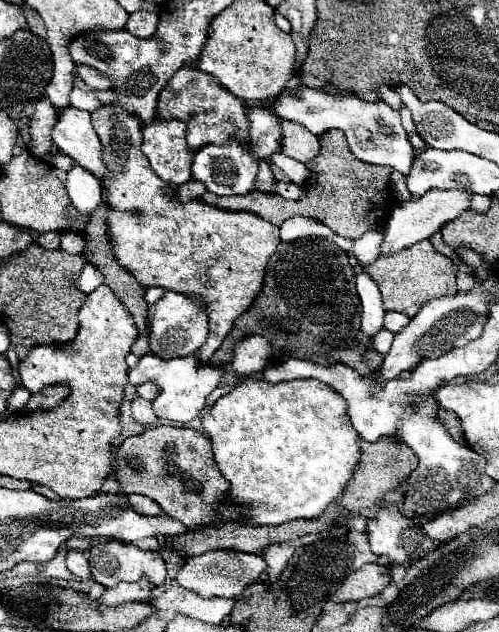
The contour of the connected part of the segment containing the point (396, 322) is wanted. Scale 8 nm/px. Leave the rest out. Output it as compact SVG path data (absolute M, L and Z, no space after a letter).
M387 312L387 322L385 322L385 326L387 326L387 330L397 332L397 326L407 326L407 324L409 324L409 320L411 320L411 318L407 318L405 314Z

